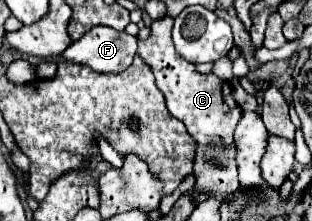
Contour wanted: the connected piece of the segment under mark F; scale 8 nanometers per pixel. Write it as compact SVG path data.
M93 26L83 38L71 42L59 58L65 62L75 62L91 66L97 72L121 72L125 70L137 52L137 38L111 30L109 26Z

